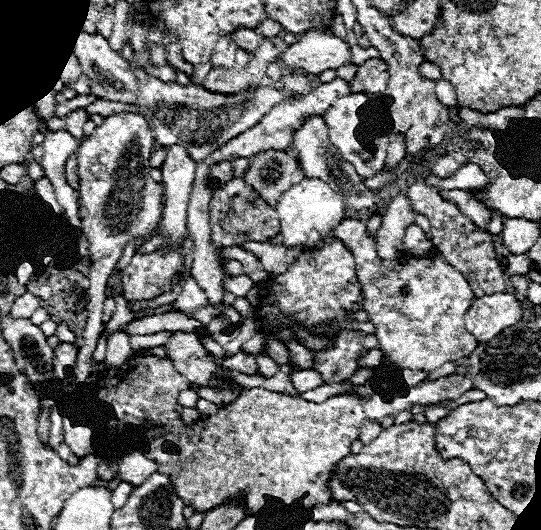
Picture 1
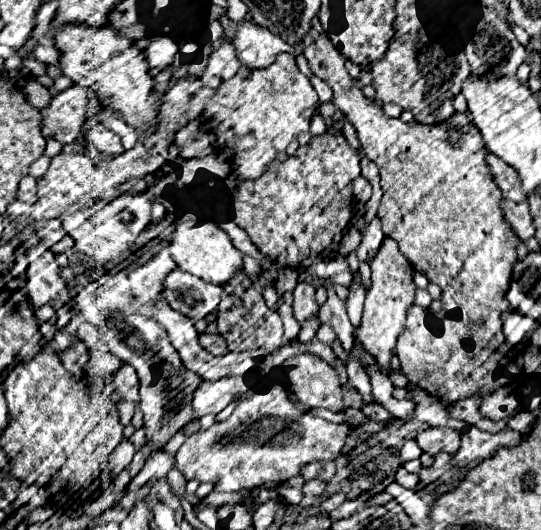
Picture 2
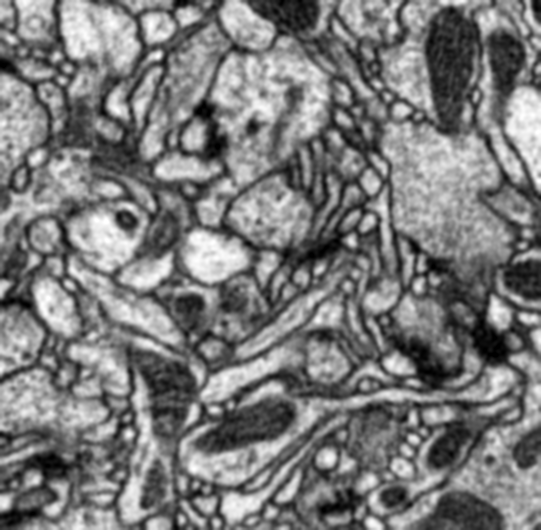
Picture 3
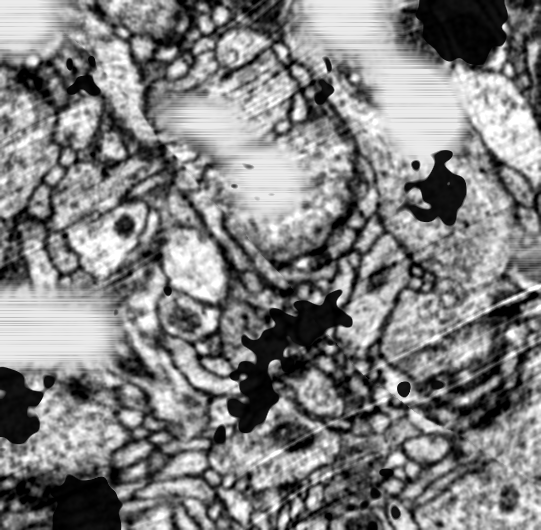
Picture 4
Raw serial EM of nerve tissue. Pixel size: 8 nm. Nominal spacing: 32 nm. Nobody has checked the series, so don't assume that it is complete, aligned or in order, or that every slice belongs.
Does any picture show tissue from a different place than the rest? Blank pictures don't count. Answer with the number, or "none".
none

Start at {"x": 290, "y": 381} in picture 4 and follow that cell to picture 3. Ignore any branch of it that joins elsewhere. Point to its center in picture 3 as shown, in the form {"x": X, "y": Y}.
{"x": 327, "y": 364}

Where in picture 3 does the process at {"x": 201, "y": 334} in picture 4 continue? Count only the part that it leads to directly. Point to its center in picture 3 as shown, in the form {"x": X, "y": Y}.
{"x": 196, "y": 306}

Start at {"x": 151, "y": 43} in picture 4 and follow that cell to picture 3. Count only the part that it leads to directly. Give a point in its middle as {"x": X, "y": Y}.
{"x": 157, "y": 27}

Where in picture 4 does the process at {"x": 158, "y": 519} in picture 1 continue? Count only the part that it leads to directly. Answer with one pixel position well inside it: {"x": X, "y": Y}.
{"x": 540, "y": 270}

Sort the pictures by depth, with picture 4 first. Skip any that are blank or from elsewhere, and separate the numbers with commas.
4, 2, 1, 3

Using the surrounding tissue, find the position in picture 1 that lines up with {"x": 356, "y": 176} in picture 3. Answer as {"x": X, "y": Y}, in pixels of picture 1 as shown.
{"x": 320, "y": 368}

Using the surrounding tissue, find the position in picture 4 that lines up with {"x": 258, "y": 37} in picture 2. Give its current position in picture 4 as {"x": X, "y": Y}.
{"x": 240, "y": 37}

